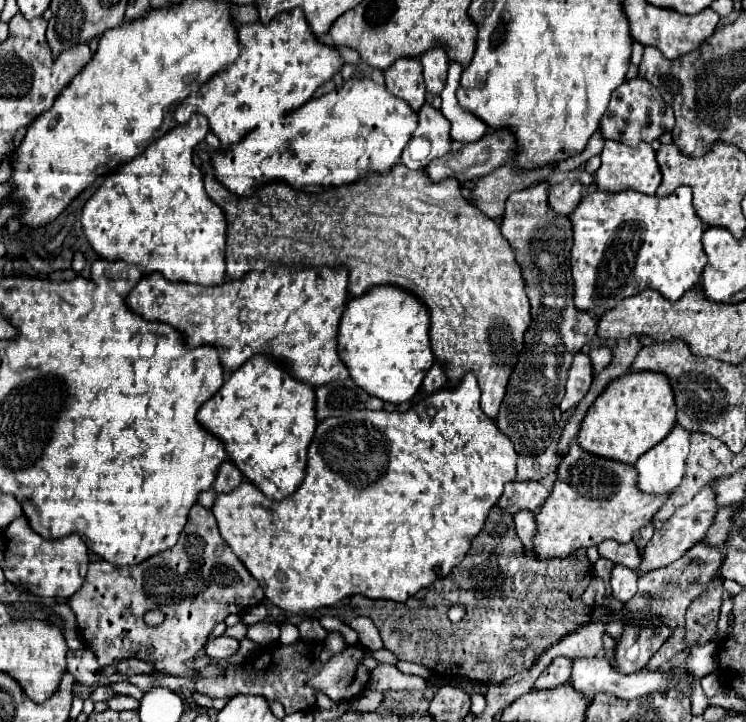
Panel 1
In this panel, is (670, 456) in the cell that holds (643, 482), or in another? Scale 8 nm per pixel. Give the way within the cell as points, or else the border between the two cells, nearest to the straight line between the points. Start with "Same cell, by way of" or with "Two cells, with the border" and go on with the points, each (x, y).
Same cell, by way of (664, 461)

